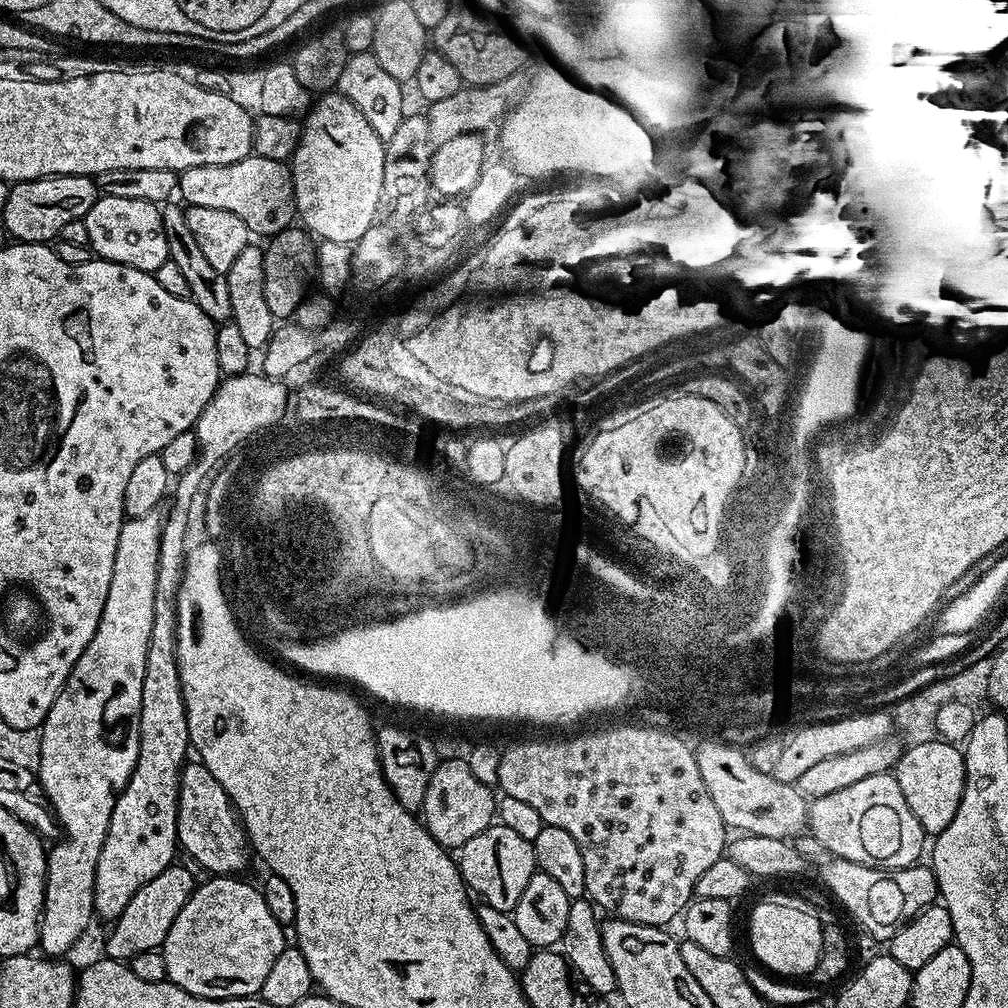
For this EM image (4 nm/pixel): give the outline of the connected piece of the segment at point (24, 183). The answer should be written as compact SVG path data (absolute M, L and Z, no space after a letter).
M47 176L41 180L21 180L8 190L6 206L2 210L4 228L13 241L22 244L48 244L59 237L62 226L84 215L94 206L98 189L90 176Z

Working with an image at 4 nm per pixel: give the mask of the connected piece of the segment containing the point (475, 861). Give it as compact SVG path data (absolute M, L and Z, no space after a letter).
M494 822L482 834L474 834L470 842L466 842L458 850L460 873L465 884L483 903L494 906L494 910L511 912L518 906L518 898L522 898L522 890L526 890L526 882L538 870L532 842L526 838L518 838L515 830L510 830L499 822Z

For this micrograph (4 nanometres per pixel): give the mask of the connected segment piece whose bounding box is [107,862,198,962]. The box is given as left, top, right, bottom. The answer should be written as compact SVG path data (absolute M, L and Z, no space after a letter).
M180 862L173 863L171 867L162 870L156 878L146 882L144 886L130 899L121 916L111 921L108 932L107 955L113 960L129 961L134 954L155 952L161 947L170 934L170 926L174 926L174 918L186 906L192 893L198 887L198 880L192 877L188 868L183 868Z

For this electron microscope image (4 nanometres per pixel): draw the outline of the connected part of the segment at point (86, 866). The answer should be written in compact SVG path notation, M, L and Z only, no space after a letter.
M159 511L142 514L142 518L125 519L118 534L114 575L110 577L110 594L106 594L106 606L102 606L98 630L94 638L90 638L90 646L82 650L82 658L78 658L41 727L40 764L35 774L48 804L56 813L56 823L62 829L62 836L64 832L64 840L57 839L53 848L51 845L48 868L44 872L44 913L40 916L38 948L45 957L67 957L67 952L87 930L88 923L94 920L95 866L110 826L110 814L114 814L114 802L128 784L138 762L142 678L146 674L146 650L150 646L150 630L154 626L158 554L163 529L164 522Z

